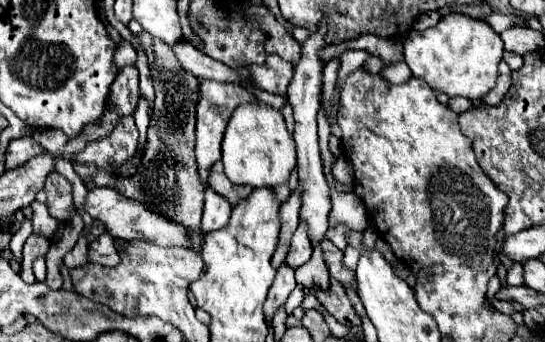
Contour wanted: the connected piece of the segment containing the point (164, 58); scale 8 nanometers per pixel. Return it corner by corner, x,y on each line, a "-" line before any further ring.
154,39
152,51
156,57
156,73
152,75
152,83
158,93
158,117
152,119
154,125
148,127
148,141
144,147
144,157
138,165
138,173
130,179
122,179
92,164
73,164
73,167
88,191
96,187
112,187
130,199
142,201
148,209
154,209
156,213
184,225
192,233
192,251
200,251
204,241
204,233
200,231
200,217
206,191
198,177
194,159
194,123
196,103
200,99
200,79
180,67
172,47
164,41

